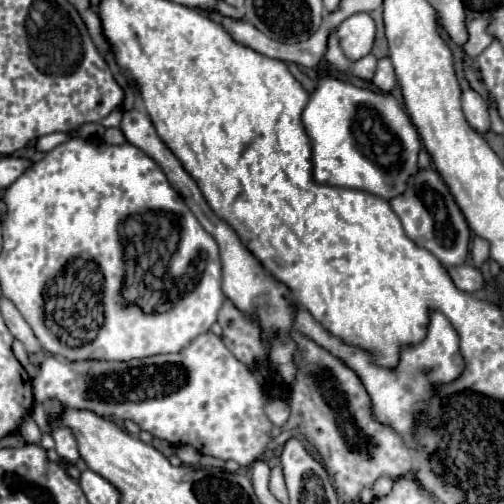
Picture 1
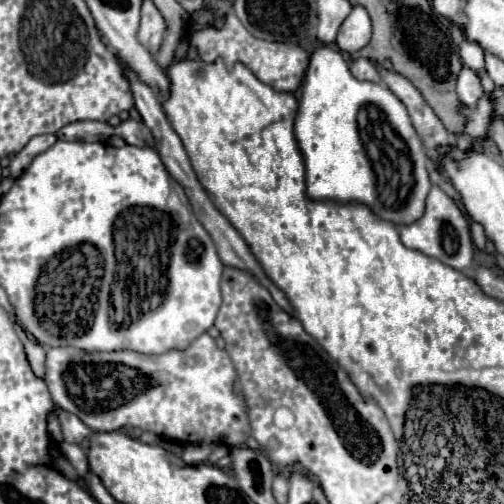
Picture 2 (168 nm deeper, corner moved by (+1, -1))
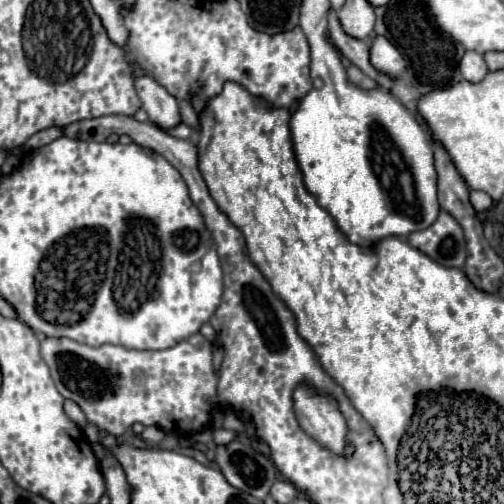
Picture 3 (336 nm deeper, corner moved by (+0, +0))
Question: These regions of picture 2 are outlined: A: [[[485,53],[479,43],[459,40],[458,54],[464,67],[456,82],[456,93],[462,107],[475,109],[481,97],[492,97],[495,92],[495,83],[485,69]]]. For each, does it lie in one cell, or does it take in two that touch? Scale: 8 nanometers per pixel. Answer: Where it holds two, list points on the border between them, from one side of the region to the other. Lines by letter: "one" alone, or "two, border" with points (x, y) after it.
A: two, border (464, 67), (469, 67), (479, 78), (484, 94)

